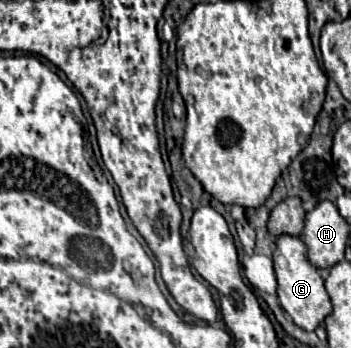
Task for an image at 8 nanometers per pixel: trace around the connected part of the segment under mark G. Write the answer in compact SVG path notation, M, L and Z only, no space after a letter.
M284 233L276 239L274 271L276 271L276 279L278 279L280 305L292 317L292 321L306 331L314 331L318 325L322 325L324 319L332 313L332 303L324 289L324 279L320 277L318 269L306 257L306 245L300 237Z

